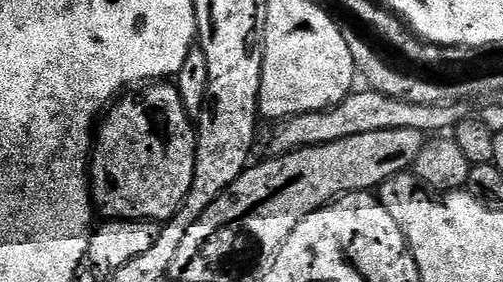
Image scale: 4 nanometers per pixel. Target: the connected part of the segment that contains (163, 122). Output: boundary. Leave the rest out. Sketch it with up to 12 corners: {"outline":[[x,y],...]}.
{"outline":[[176,86],[118,98],[91,156],[109,221],[168,223],[197,127]]}

